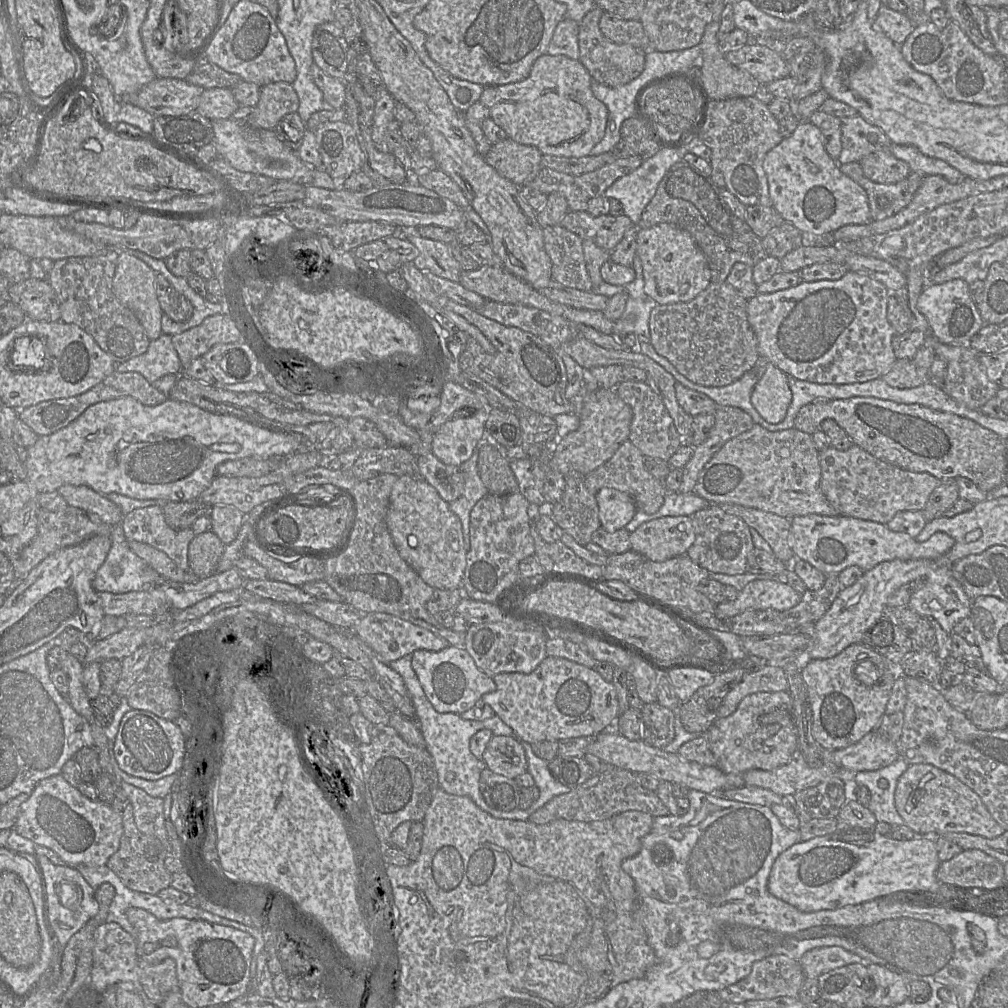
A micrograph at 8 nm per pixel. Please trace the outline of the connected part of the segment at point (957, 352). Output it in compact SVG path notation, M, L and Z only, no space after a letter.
M934 337L934 351L935 356L946 363L946 377L942 390L958 404L970 410L980 410L996 396L1001 388L1000 384L989 380L984 367L978 360L979 354L969 346L943 344Z

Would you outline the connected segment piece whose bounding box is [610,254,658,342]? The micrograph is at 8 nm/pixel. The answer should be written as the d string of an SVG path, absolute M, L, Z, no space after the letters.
M635 255L632 267L635 271L635 279L625 286L628 293L625 310L622 316L613 326L613 334L610 336L620 336L621 334L633 333L639 338L650 342L650 315L652 310L658 305L644 291L644 277L640 257Z

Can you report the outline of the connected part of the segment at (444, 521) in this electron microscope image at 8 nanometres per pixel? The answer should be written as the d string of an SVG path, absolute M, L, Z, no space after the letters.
M407 475L397 478L390 494L386 525L399 555L425 583L434 589L455 589L462 586L466 551L461 521L450 509L449 503L425 479L415 480Z

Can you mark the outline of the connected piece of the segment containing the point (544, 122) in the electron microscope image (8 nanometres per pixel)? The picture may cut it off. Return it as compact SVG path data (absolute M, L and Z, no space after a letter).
M545 53L535 60L526 79L485 86L479 101L488 108L493 121L515 142L534 146L543 155L580 158L590 155L592 148L603 139L608 118L608 109L594 96L591 83L592 77L579 59Z

